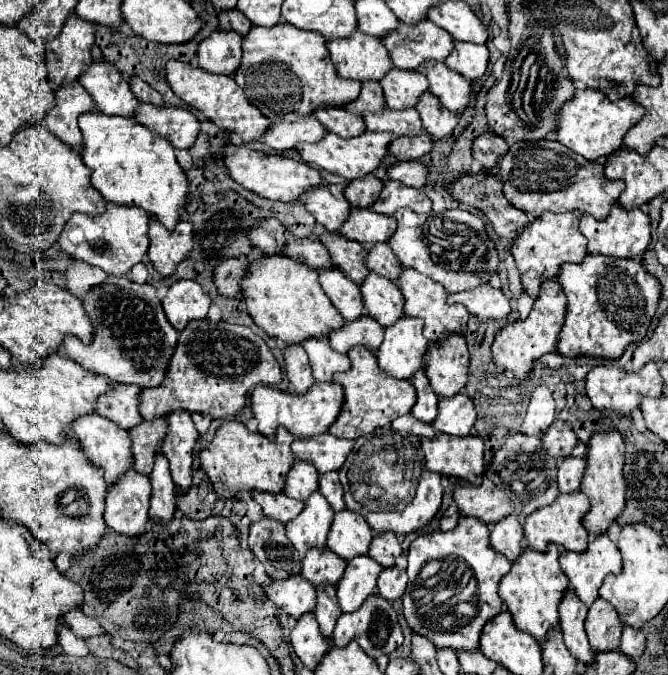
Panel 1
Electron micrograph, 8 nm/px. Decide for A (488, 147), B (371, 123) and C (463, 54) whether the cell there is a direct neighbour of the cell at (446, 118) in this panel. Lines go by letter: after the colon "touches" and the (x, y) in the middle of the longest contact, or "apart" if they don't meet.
A: apart
B: touches (419, 117)
C: apart

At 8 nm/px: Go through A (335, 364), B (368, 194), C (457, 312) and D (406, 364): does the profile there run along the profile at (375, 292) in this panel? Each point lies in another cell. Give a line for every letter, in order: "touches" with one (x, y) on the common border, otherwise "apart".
A: apart
B: apart
C: touches (401, 295)
D: touches (393, 323)

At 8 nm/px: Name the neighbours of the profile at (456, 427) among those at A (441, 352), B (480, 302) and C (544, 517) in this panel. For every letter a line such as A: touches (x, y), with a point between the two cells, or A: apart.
A: touches (450, 396)
B: apart
C: apart

